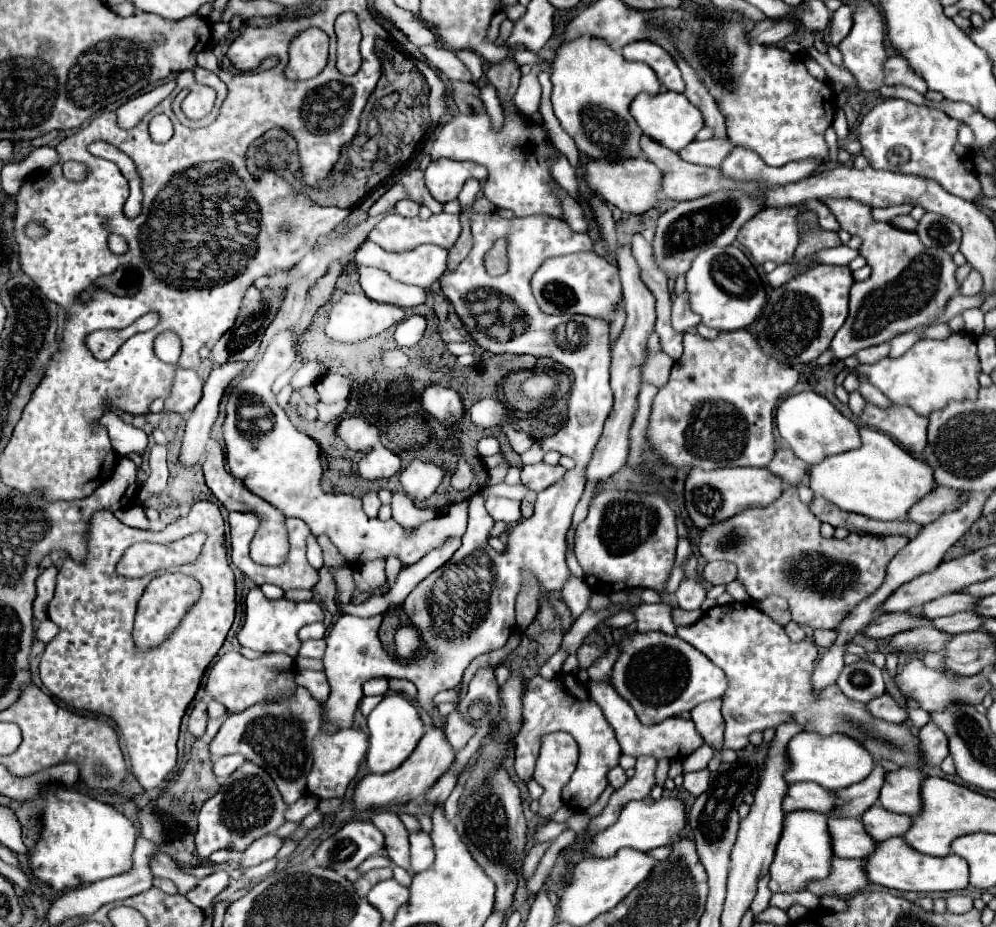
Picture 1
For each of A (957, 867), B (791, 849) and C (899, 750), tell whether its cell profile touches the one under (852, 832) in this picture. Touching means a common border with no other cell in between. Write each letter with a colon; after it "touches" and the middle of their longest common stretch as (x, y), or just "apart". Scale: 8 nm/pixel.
A: touches (871, 852)
B: touches (829, 836)
C: apart

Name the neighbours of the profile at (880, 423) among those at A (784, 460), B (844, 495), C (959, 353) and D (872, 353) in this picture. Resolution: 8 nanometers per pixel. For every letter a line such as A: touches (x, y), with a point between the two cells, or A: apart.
A: apart
B: touches (892, 439)
C: touches (912, 410)
D: apart

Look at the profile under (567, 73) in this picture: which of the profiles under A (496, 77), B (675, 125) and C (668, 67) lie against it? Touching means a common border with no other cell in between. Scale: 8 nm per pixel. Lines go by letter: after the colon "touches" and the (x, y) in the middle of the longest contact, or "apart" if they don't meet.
A: apart
B: touches (631, 103)
C: touches (645, 63)

